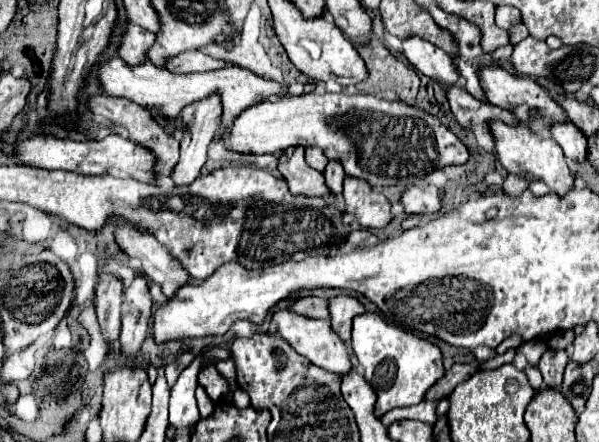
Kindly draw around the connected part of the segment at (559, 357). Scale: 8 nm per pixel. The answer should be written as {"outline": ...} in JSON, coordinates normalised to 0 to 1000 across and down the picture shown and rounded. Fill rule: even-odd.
{"outline":[[[913,792],[903,805],[900,837],[907,846],[907,873],[910,878],[920,878],[920,882],[933,882],[937,878],[937,869],[940,869],[940,837],[943,837],[947,819],[950,819],[950,810],[947,810],[943,792],[930,792],[930,796]]]}

